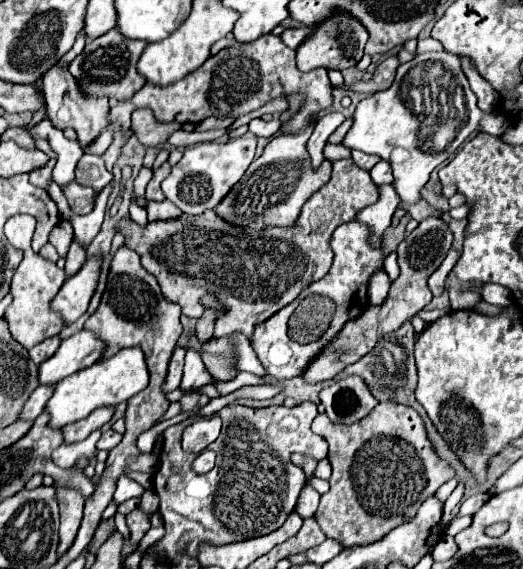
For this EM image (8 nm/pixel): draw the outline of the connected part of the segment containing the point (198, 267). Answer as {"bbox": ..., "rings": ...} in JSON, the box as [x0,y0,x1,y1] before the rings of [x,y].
{"bbox":[120,160,378,340],"rings":[[[336,160],[332,162],[330,182],[314,192],[304,204],[296,226],[270,226],[254,232],[250,228],[232,226],[214,210],[206,210],[202,216],[184,214],[178,220],[150,222],[146,228],[124,218],[120,230],[126,236],[126,246],[132,248],[140,256],[142,266],[156,276],[166,300],[178,304],[184,316],[194,320],[202,316],[204,306],[200,304],[200,298],[208,292],[226,308],[226,314],[218,318],[214,332],[240,332],[250,340],[258,324],[296,300],[308,284],[328,274],[334,260],[330,248],[332,232],[340,224],[352,222],[362,208],[376,200],[378,190],[370,174],[352,160]]]}

